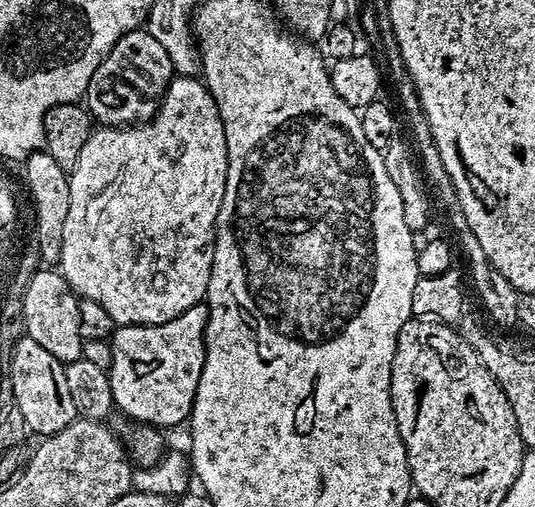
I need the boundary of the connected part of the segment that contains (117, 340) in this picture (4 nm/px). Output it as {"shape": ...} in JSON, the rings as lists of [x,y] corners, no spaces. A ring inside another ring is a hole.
{"shape":[[[204,303],[186,309],[174,321],[166,321],[149,327],[117,326],[110,336],[112,360],[106,363],[110,393],[117,412],[125,411],[138,423],[157,429],[176,427],[185,422],[192,413],[192,402],[198,389],[198,377],[202,377],[204,364],[204,330],[208,320],[208,309]]]}

